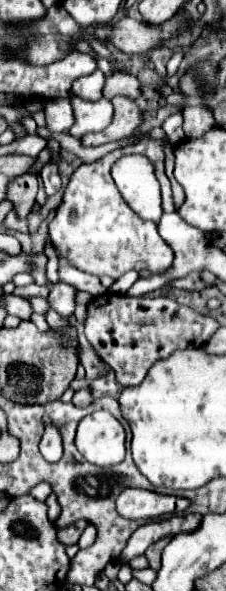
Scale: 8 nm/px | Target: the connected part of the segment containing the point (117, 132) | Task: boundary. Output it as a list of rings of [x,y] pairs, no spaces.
[[[113,97],[111,99],[113,107],[115,107],[115,115],[113,121],[107,129],[99,131],[99,133],[87,133],[81,143],[85,147],[97,147],[97,145],[105,145],[111,141],[119,141],[129,137],[129,133],[133,133],[135,127],[141,125],[143,117],[141,117],[141,109],[135,105],[133,99],[129,97]]]

